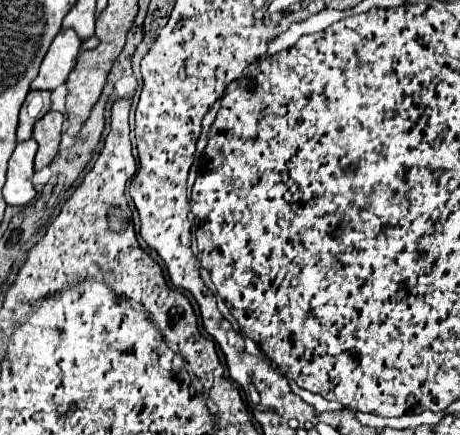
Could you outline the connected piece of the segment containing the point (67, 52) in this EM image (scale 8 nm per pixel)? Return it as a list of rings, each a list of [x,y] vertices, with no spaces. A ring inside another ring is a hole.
[[[63,31],[55,37],[51,43],[39,75],[33,79],[31,89],[55,89],[63,85],[69,77],[69,73],[75,67],[75,59],[79,53],[79,37],[75,31]]]

